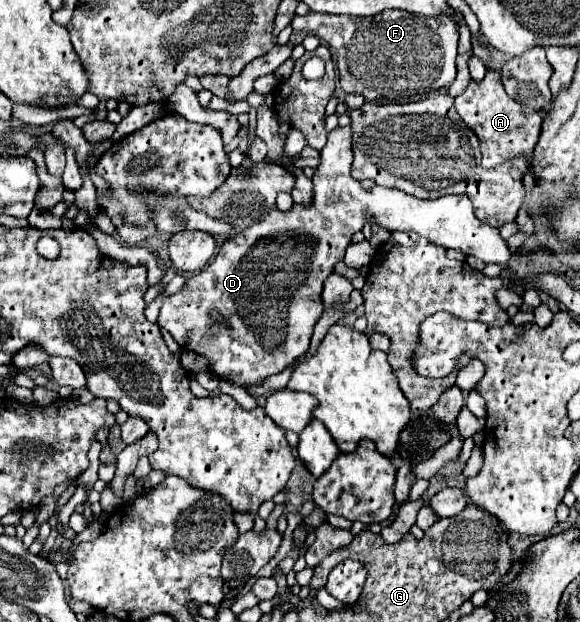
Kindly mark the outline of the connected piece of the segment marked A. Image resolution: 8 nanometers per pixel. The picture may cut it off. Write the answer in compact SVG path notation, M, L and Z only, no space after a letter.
M486 72L482 82L470 82L470 86L454 98L454 107L460 118L470 126L480 141L482 164L486 168L494 168L496 164L506 162L506 158L514 158L514 154L526 154L532 160L534 146L538 142L542 116L536 110L522 112L518 102L514 102L504 90L500 82L500 72Z

